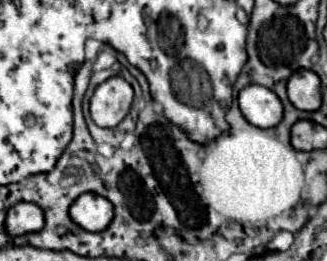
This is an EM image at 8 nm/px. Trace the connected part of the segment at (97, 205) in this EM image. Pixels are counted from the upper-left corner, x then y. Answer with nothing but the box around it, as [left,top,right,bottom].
[69,193,113,231]

